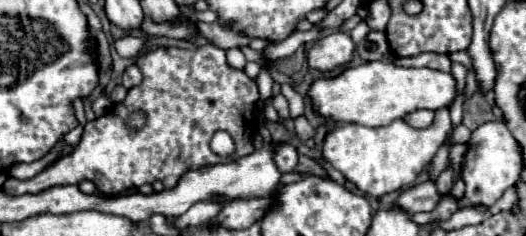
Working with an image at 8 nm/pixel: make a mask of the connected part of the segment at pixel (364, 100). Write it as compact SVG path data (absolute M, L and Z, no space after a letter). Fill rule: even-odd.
M371 61L349 67L337 77L315 79L309 87L309 97L317 115L333 123L359 123L367 127L389 125L395 119L415 109L441 109L451 105L455 97L455 79L451 73L435 69L407 69L389 61Z

